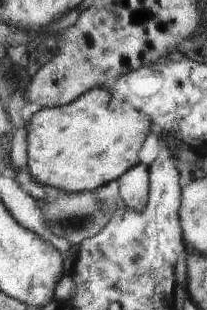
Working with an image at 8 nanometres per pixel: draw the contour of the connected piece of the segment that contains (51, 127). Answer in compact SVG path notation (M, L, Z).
M92 88L68 105L43 108L33 115L27 127L27 167L30 175L42 186L62 189L66 193L90 192L127 174L132 165L136 165L138 153L153 130L151 119L146 113L136 111L132 105L114 106L111 88Z

